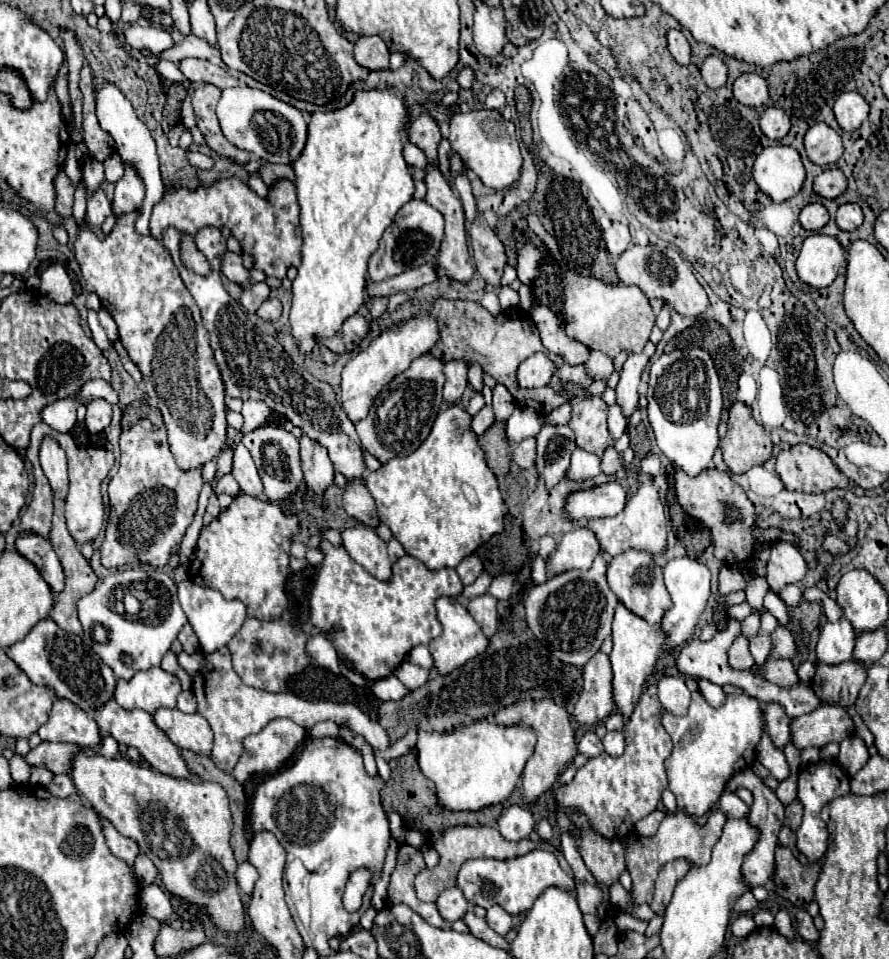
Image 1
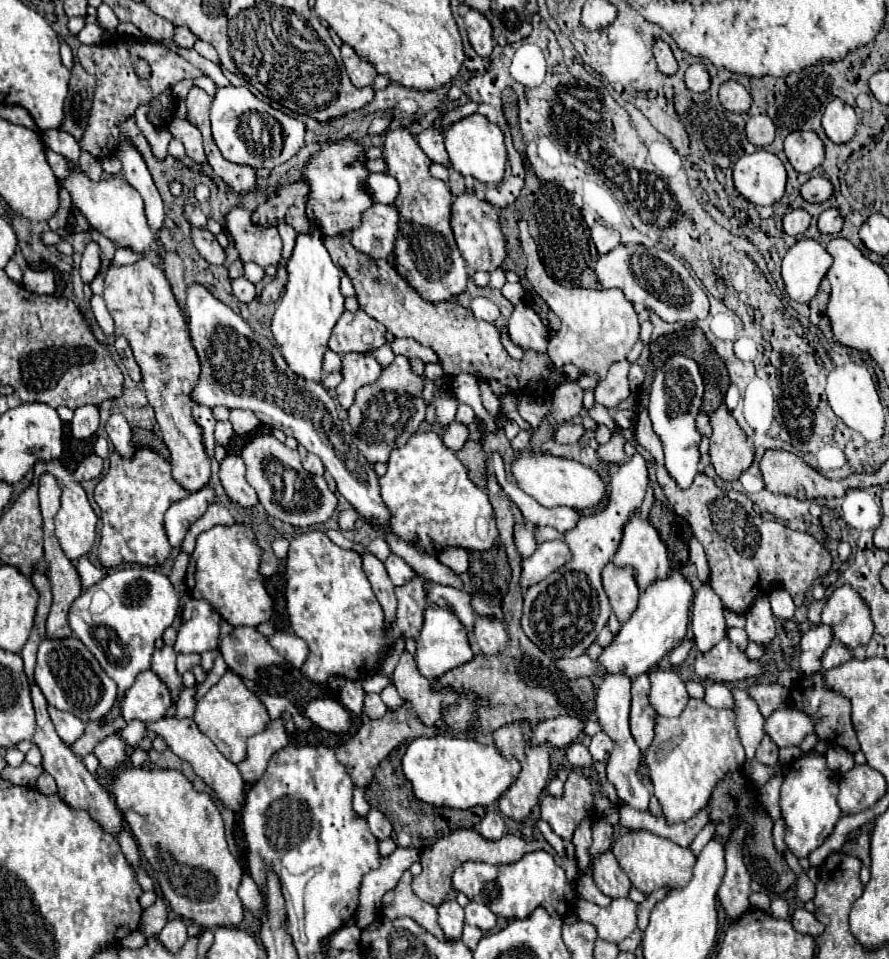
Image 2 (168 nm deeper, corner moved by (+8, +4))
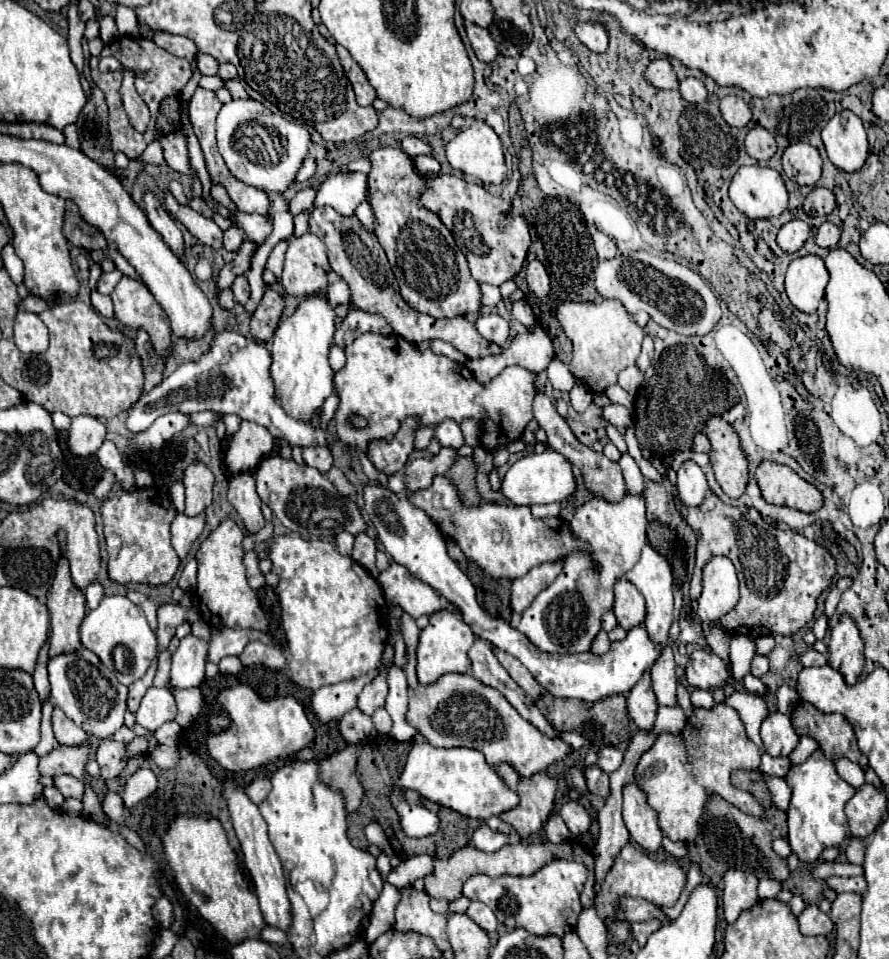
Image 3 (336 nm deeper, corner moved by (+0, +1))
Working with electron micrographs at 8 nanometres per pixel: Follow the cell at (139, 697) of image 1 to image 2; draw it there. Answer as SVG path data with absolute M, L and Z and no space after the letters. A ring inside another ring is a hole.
M142 671L136 677L136 683L126 691L122 701L122 717L126 721L140 719L144 723L152 723L170 707L170 691L160 681L160 677L152 671Z

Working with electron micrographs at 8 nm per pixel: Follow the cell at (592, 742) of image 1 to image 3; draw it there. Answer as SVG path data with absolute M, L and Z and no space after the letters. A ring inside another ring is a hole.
M584 766L584 780L590 794L600 796L604 800L610 796L610 780L608 774L600 770L600 766Z

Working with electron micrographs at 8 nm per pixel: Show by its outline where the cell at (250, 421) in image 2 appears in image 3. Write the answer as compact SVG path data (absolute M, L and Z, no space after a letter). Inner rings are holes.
M242 420L240 430L230 438L226 464L234 474L240 470L254 470L260 464L260 458L272 452L272 446L274 438L264 426Z

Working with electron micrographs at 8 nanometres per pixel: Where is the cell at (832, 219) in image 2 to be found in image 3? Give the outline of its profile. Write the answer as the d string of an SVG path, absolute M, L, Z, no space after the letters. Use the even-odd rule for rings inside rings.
M824 222L818 232L816 232L816 242L818 246L822 248L836 248L838 246L838 240L840 240L840 228L832 222Z

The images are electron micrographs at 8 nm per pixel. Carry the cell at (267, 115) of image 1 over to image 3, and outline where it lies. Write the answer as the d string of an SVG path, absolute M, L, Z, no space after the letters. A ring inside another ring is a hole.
M252 98L230 100L220 108L216 120L216 138L228 170L242 182L262 188L268 194L284 192L292 184L312 144L310 132L304 126L284 120L268 110L262 102Z

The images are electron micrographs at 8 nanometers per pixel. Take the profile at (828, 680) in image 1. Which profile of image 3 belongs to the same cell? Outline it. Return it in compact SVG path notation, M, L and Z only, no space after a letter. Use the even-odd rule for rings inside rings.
M798 702L792 710L792 726L800 736L812 736L818 740L826 758L850 758L862 768L868 766L868 758L858 748L858 738L842 714L824 714L810 702Z

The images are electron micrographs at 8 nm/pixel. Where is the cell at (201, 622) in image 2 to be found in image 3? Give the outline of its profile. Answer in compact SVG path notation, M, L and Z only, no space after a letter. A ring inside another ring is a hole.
M188 634L180 640L178 650L172 654L172 672L170 672L170 686L176 688L190 688L198 686L204 680L204 664L208 656L210 642Z

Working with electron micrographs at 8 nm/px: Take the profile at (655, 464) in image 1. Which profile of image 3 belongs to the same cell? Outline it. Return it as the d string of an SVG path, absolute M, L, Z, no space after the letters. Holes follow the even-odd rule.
M626 492L620 502L592 498L574 512L568 524L572 536L588 542L592 552L570 552L564 560L562 574L522 612L518 626L532 644L550 654L578 654L590 650L602 630L602 616L614 606L612 586L616 578L624 576L638 562L640 550L644 548L648 526L646 502L642 494L630 492Z

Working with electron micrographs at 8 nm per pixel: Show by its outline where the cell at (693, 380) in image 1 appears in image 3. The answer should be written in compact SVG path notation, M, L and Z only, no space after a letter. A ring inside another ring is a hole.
M692 460L682 462L682 466L678 468L676 486L678 486L680 500L684 506L700 506L708 490L708 482L702 468Z

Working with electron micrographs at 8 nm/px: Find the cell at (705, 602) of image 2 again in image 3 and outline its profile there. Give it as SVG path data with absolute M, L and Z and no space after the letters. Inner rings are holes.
M716 556L704 568L704 588L702 588L702 596L698 598L696 616L698 616L700 624L702 624L702 632L704 632L704 638L706 638L708 646L720 658L728 658L728 644L730 644L730 638L732 638L730 632L720 626L720 618L724 614L728 614L732 610L732 606L736 606L736 602L738 602L736 570L734 570L734 566L732 566L732 562L728 558Z

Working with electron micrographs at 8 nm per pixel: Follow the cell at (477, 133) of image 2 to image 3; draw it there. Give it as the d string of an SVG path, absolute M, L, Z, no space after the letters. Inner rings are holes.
M476 120L470 128L464 128L456 134L454 140L446 146L446 156L452 168L464 172L466 176L480 178L484 184L500 184L506 178L506 160L500 136L484 122Z

